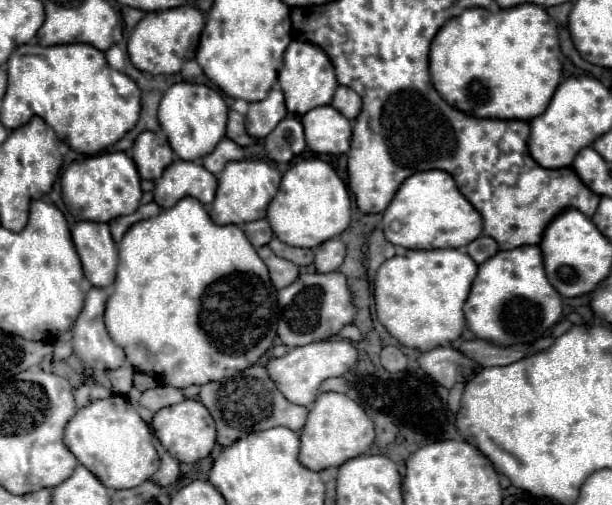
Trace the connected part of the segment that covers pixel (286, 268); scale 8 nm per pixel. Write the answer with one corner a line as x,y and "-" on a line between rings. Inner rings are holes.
267,245
259,249
259,255
265,261
265,265
269,269
269,275
271,275
271,281
277,289
283,289
285,285
291,285
297,279
299,267
293,265
291,261
285,261
285,259
277,257

